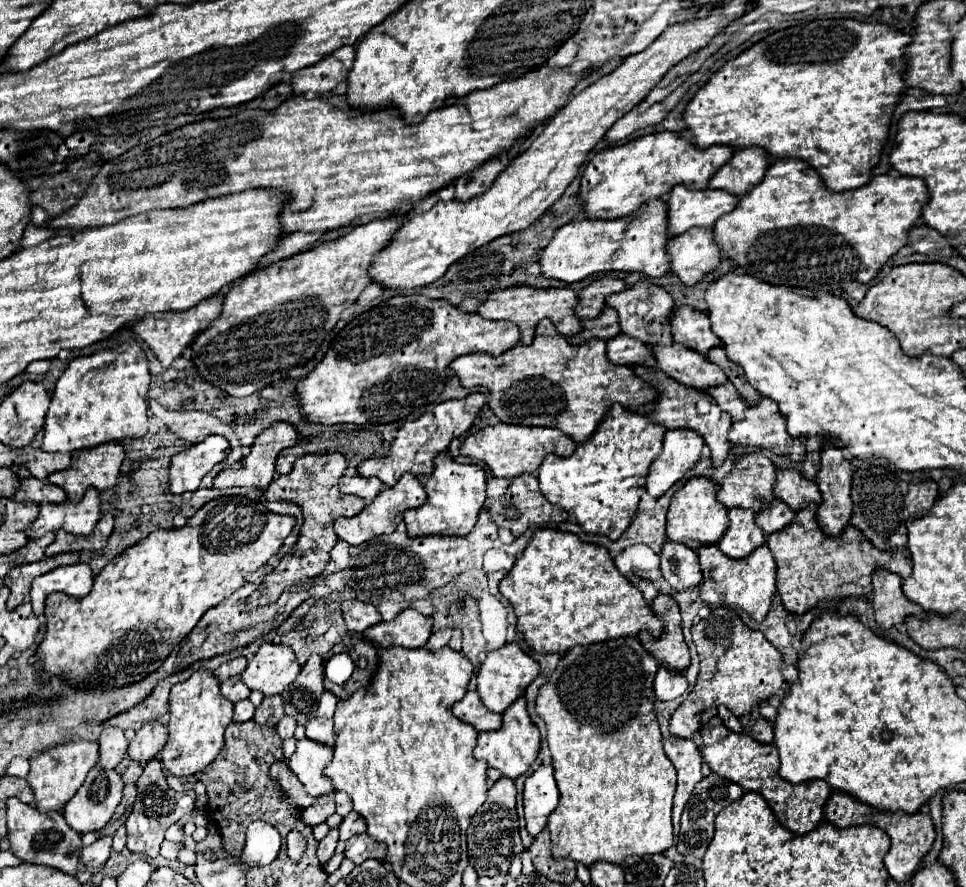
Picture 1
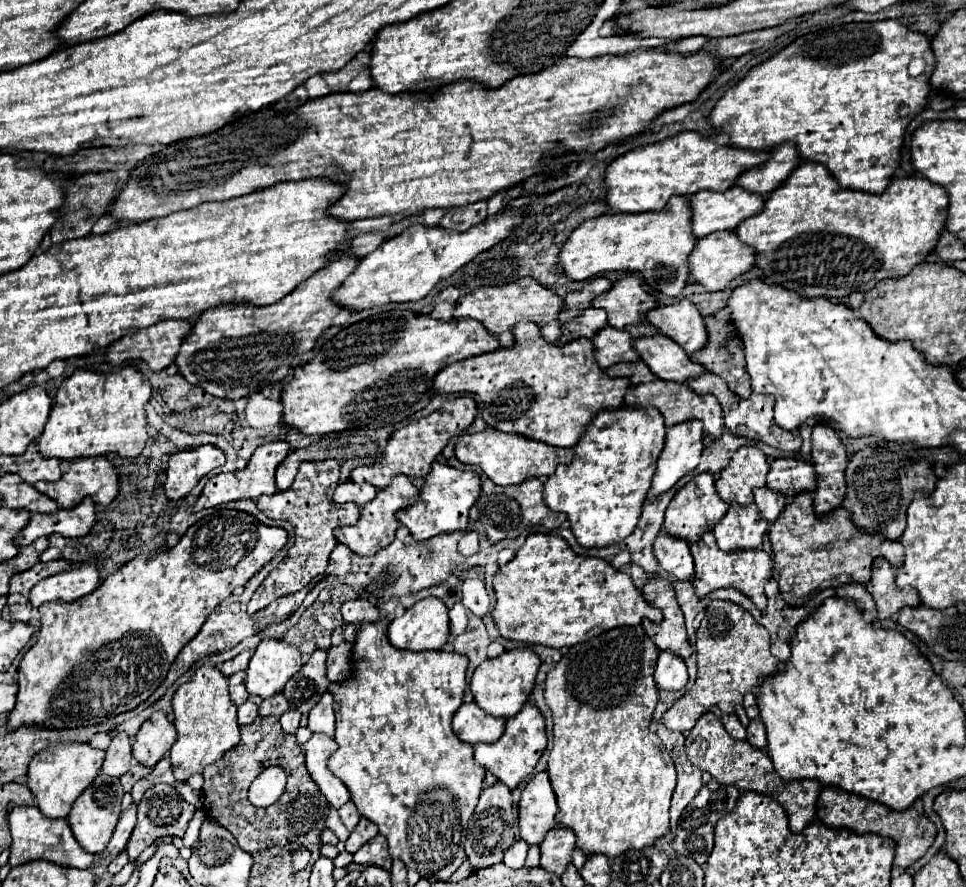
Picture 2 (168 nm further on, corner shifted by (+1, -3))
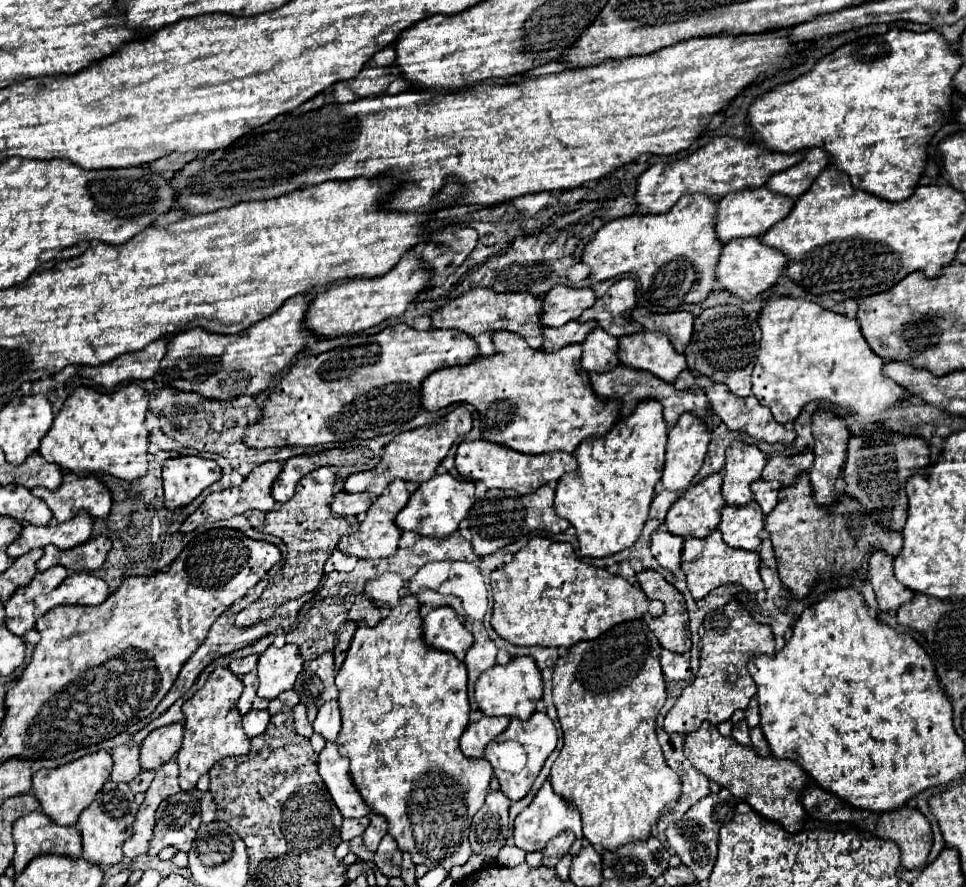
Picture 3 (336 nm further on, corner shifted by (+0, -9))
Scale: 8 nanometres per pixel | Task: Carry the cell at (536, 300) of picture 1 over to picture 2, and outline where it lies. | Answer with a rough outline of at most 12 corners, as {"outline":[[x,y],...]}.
{"outline":[[532,277],[480,287],[456,301],[452,317],[480,321],[500,347],[510,327],[538,323],[554,343],[562,297]]}

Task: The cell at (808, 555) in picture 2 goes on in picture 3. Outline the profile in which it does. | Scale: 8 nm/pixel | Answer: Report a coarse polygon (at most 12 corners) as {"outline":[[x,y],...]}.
{"outline":[[807,473],[765,517],[779,579],[797,601],[825,565],[897,557],[901,533],[861,505],[821,509]]}

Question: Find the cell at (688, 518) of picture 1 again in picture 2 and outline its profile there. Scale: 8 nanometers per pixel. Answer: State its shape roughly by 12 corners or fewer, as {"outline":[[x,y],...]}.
{"outline":[[700,473],[666,509],[664,529],[690,543],[720,521],[728,505],[714,475]]}

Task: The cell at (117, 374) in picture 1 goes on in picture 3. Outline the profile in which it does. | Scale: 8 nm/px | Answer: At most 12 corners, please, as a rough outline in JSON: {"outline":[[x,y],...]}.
{"outline":[[77,387],[39,453],[77,475],[147,471],[149,393]]}

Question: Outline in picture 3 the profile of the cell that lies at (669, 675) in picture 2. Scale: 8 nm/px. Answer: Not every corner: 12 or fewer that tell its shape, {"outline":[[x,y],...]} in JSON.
{"outline":[[661,653],[661,669],[667,681],[683,681],[691,675],[683,655]]}

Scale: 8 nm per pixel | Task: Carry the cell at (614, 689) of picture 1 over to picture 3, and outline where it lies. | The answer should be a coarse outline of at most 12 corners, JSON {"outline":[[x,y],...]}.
{"outline":[[645,621],[553,671],[551,785],[597,851],[647,841],[681,793]]}

